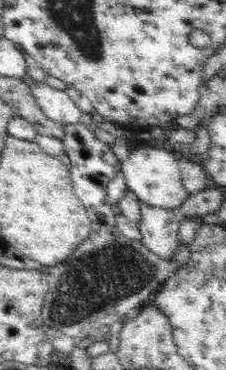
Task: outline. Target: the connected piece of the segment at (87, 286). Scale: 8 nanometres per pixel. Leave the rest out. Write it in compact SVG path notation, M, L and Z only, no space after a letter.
M77 123L64 125L66 161L72 178L72 187L91 221L92 231L87 240L67 258L64 264L54 267L41 266L46 274L49 288L42 306L42 321L45 327L56 328L73 339L79 348L89 348L95 342L103 341L109 326L117 320L124 320L153 298L162 285L183 267L178 261L161 258L151 252L141 241L127 238L116 228L116 212L108 200L107 184L121 169L122 161L117 159L106 143L98 140L90 130Z

